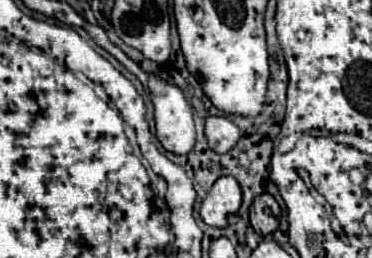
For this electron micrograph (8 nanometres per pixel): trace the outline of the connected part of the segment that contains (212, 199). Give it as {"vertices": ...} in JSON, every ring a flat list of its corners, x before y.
{"vertices":[[233,176,219,178,201,204,201,218,207,226,225,228,227,218,237,214,241,206,241,188]]}

